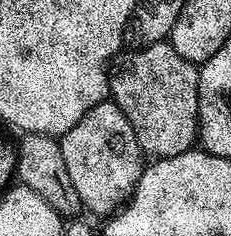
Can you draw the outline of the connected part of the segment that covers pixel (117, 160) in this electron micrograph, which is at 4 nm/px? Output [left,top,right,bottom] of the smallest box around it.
[59,98,145,218]

